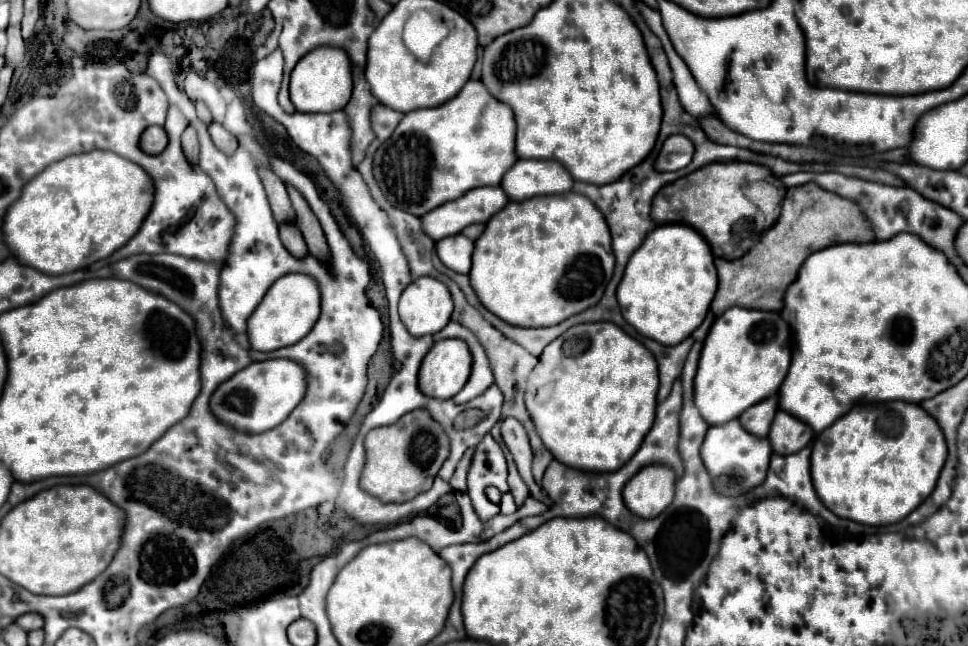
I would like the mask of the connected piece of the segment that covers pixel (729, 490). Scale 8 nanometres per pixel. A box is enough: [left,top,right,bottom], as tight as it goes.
[700,422,772,496]

